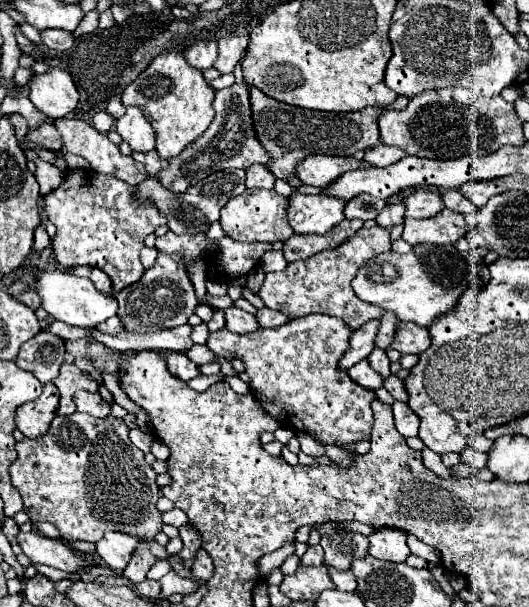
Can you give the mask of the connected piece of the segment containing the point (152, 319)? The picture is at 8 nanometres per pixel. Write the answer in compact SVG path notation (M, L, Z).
M159 252L157 262L153 264L153 268L145 270L139 282L123 288L119 294L115 294L115 298L119 302L117 316L121 318L123 328L127 332L139 334L187 324L187 318L195 312L197 306L195 290L187 276L183 258L179 254L163 254L163 252Z

